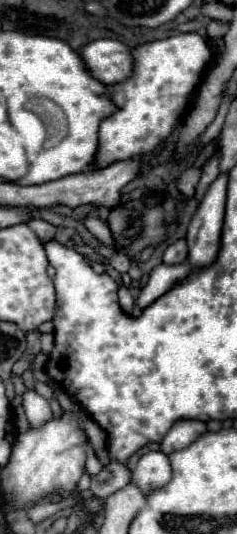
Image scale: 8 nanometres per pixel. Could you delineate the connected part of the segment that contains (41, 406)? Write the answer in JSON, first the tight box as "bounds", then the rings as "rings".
{"bounds":[23,391,53,429],"rings":[[[25,391],[23,393],[23,409],[25,409],[25,417],[27,417],[31,429],[39,429],[47,421],[53,419],[51,407],[47,405],[45,397],[41,397],[37,391]]]}

